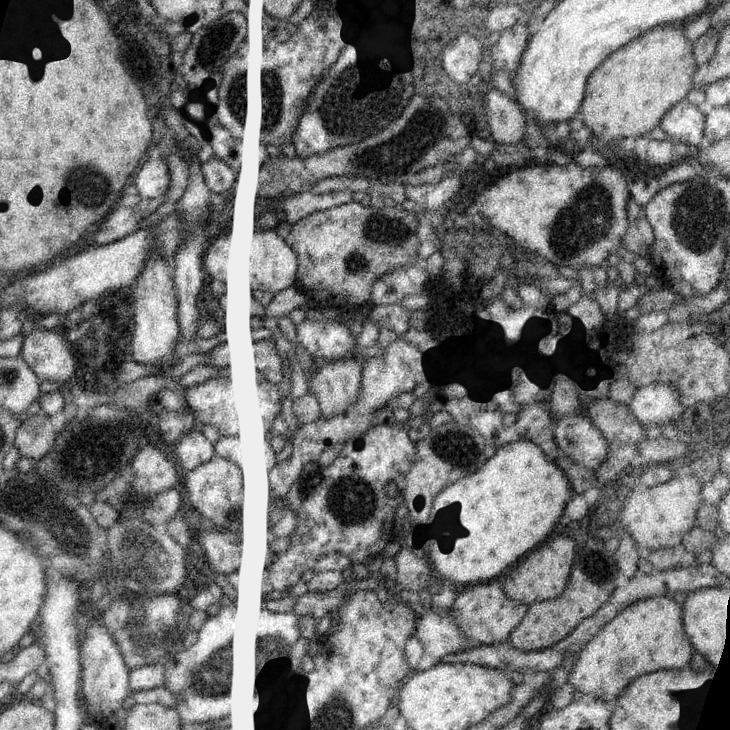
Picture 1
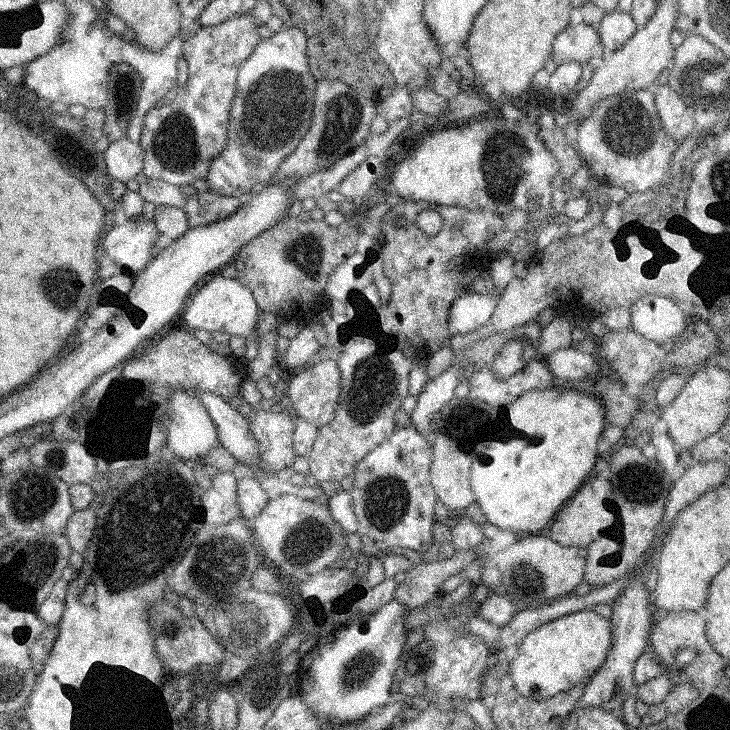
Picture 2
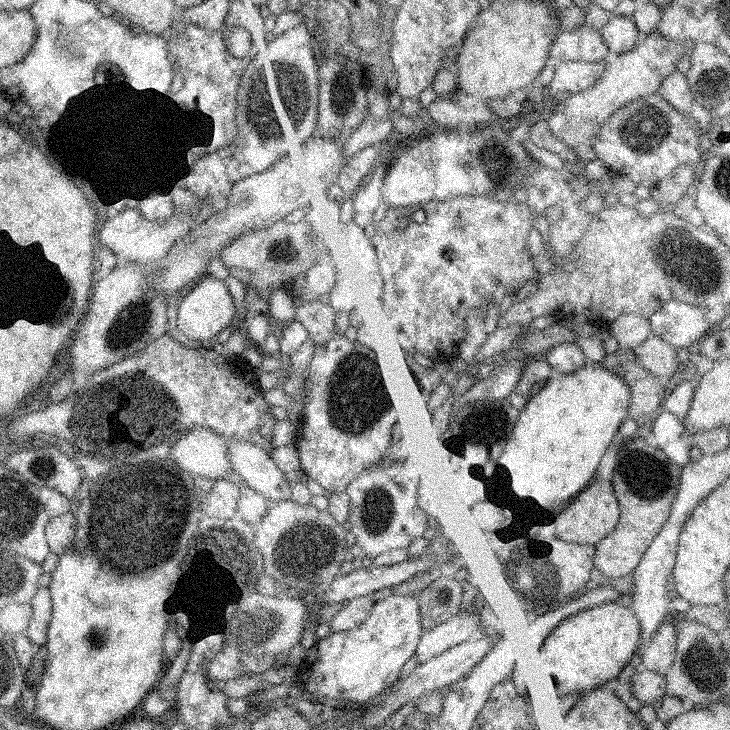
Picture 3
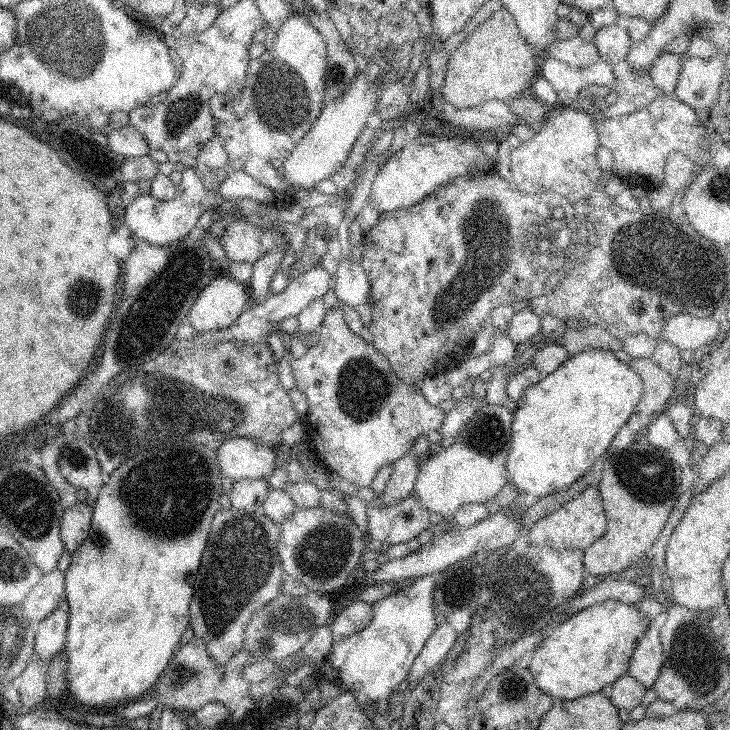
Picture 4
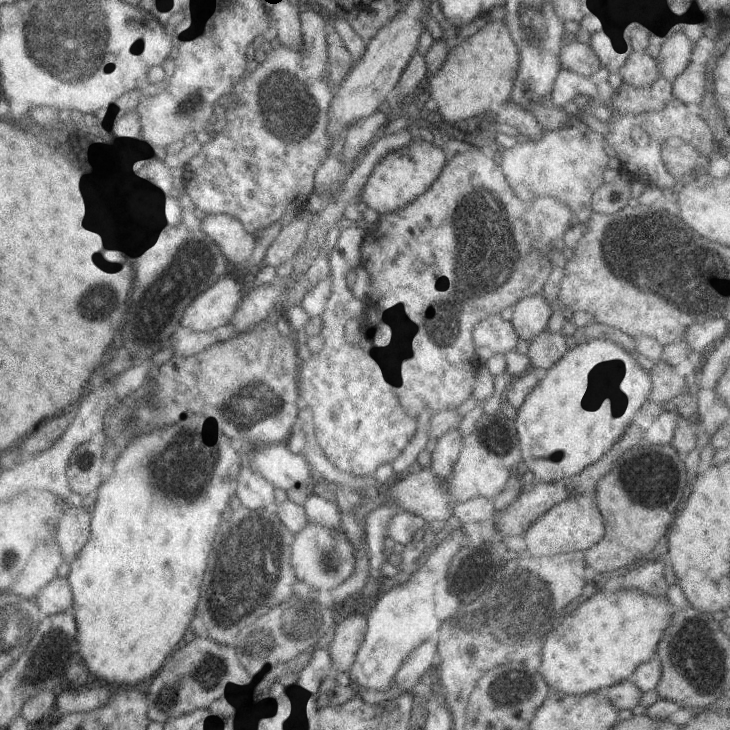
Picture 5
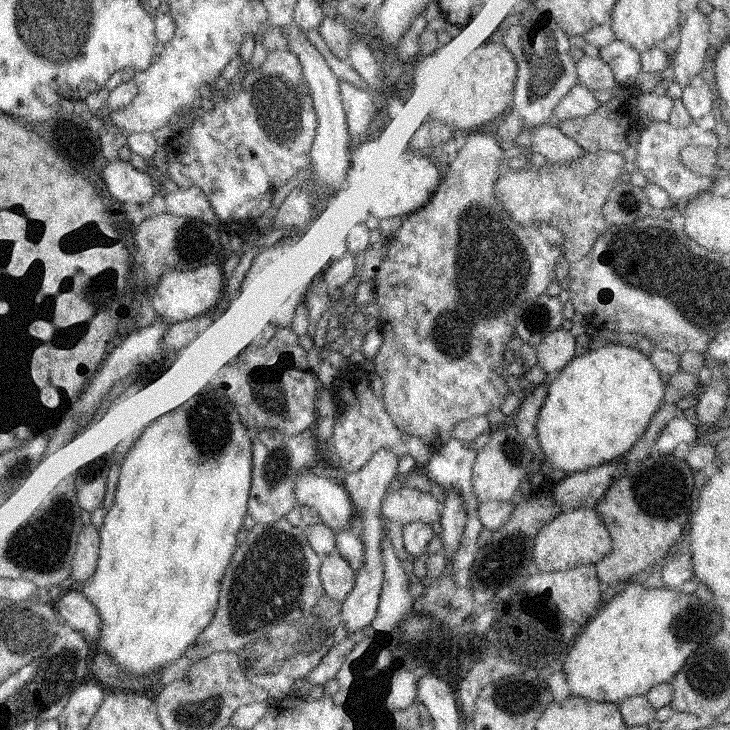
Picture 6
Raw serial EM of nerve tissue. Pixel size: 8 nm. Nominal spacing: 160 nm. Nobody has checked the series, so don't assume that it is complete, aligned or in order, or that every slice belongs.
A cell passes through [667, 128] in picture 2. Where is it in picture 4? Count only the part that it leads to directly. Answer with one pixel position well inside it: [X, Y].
[664, 71]

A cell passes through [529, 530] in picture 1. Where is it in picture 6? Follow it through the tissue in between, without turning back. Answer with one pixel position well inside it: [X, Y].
[600, 403]

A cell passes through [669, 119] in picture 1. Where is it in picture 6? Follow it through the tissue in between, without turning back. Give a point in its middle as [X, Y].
[592, 73]

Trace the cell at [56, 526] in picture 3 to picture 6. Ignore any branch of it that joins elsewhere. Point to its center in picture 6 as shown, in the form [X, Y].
[86, 554]

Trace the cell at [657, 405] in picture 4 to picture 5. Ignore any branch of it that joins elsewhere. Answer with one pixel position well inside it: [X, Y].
[666, 384]

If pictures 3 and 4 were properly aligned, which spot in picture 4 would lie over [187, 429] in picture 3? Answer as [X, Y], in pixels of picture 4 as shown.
[202, 423]

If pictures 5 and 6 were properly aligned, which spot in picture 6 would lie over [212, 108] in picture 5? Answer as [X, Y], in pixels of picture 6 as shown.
[199, 96]

